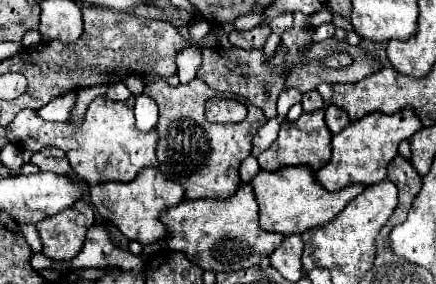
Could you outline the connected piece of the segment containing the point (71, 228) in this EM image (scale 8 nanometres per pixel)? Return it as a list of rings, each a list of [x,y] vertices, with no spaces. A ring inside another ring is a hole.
[[[85,201],[39,221],[35,227],[43,243],[43,255],[53,261],[71,261],[81,251],[91,221],[93,209]]]

